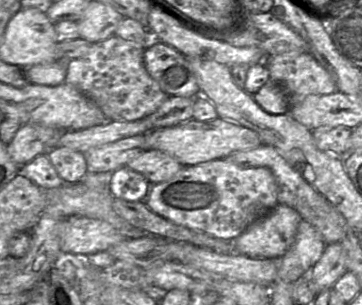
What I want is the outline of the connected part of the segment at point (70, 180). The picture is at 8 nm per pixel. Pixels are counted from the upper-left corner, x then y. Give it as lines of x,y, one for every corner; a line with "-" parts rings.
63,147
53,148
47,154
64,183
73,184
80,182
88,172
85,157
81,152

